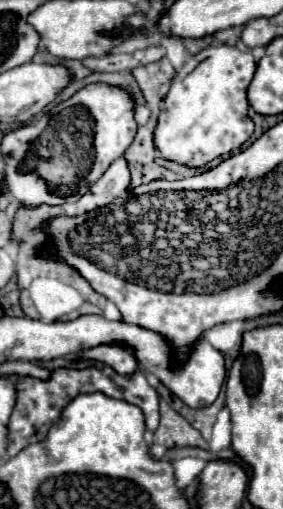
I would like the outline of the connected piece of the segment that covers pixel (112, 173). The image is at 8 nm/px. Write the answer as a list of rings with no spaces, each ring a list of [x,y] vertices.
[[[122,156],[110,164],[110,168],[90,188],[86,196],[82,196],[76,204],[72,203],[72,208],[64,208],[64,212],[67,216],[80,216],[90,210],[108,206],[118,196],[122,196],[128,188],[130,188],[130,168],[128,168],[128,160]]]

